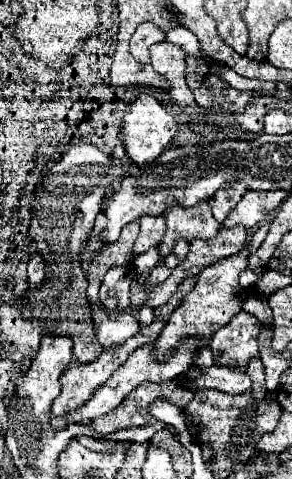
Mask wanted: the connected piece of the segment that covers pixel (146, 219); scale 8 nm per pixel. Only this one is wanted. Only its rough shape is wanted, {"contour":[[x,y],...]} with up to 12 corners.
{"contour":[[143,215],[133,259],[157,247],[165,235],[163,215]]}

